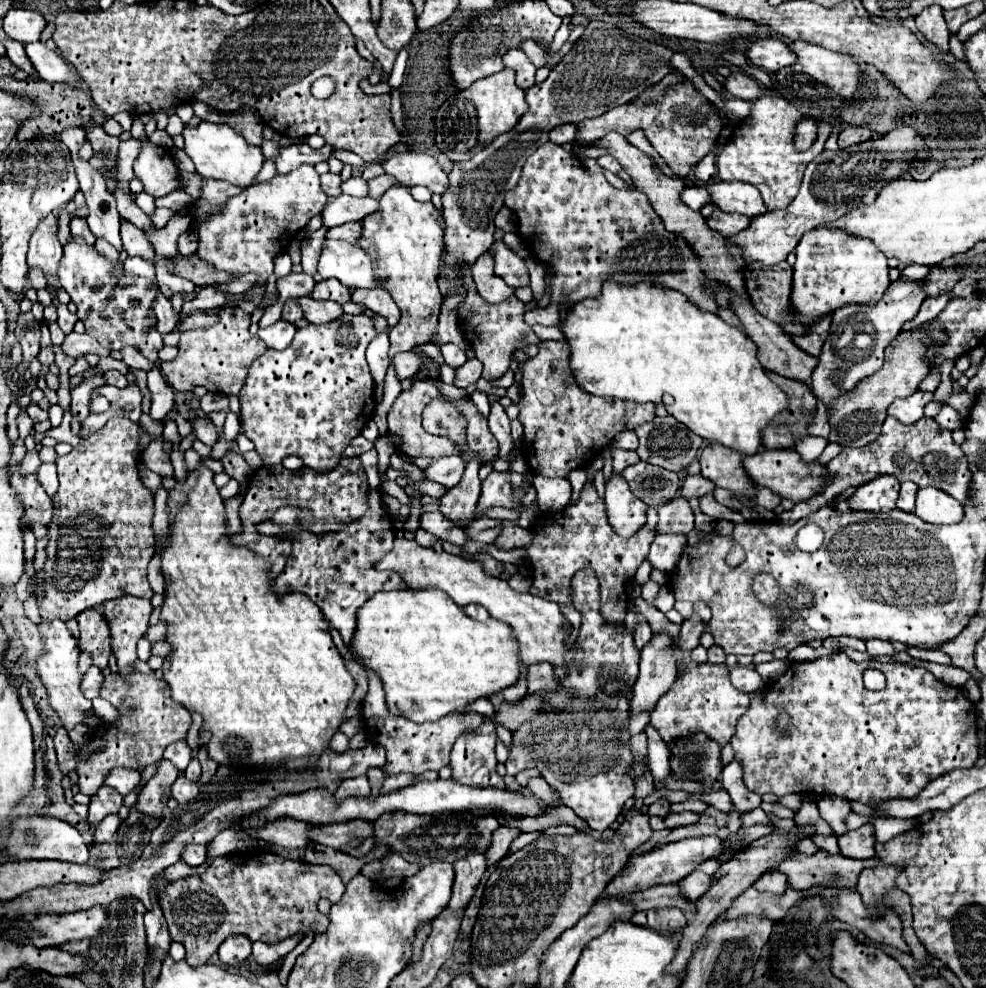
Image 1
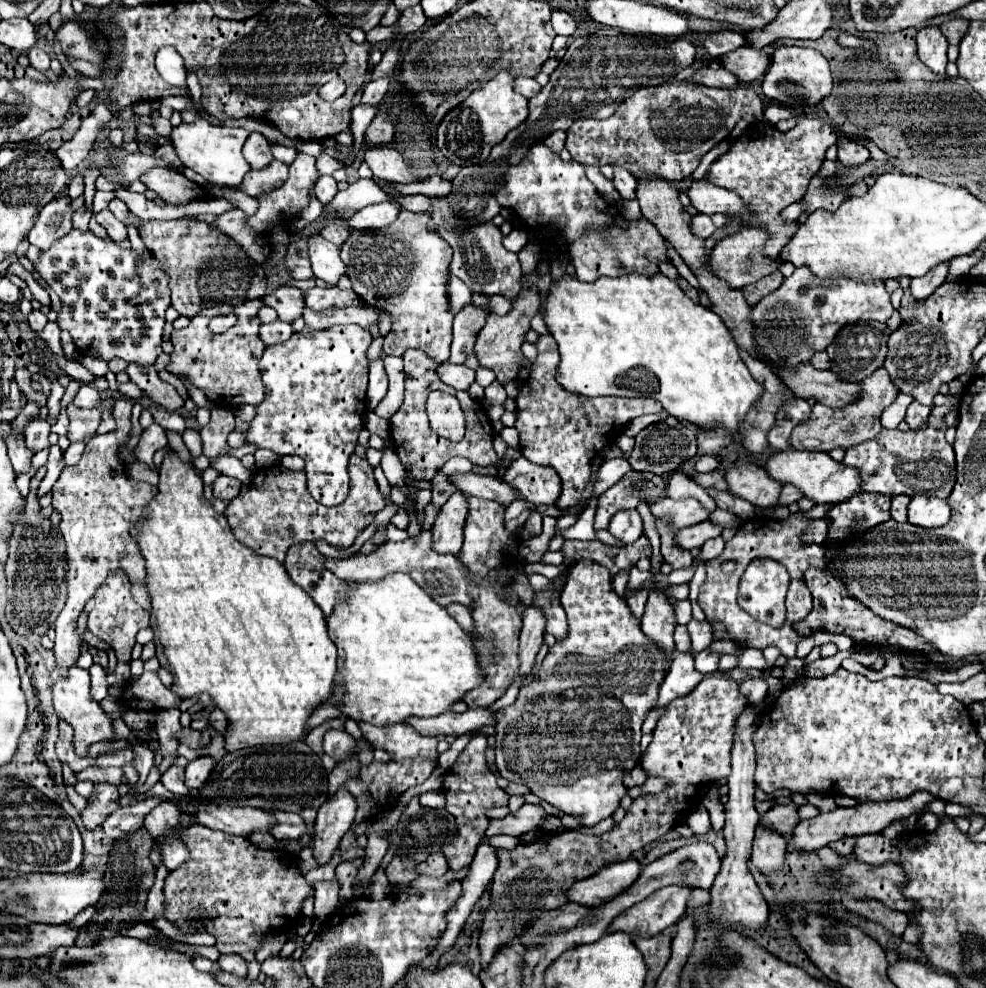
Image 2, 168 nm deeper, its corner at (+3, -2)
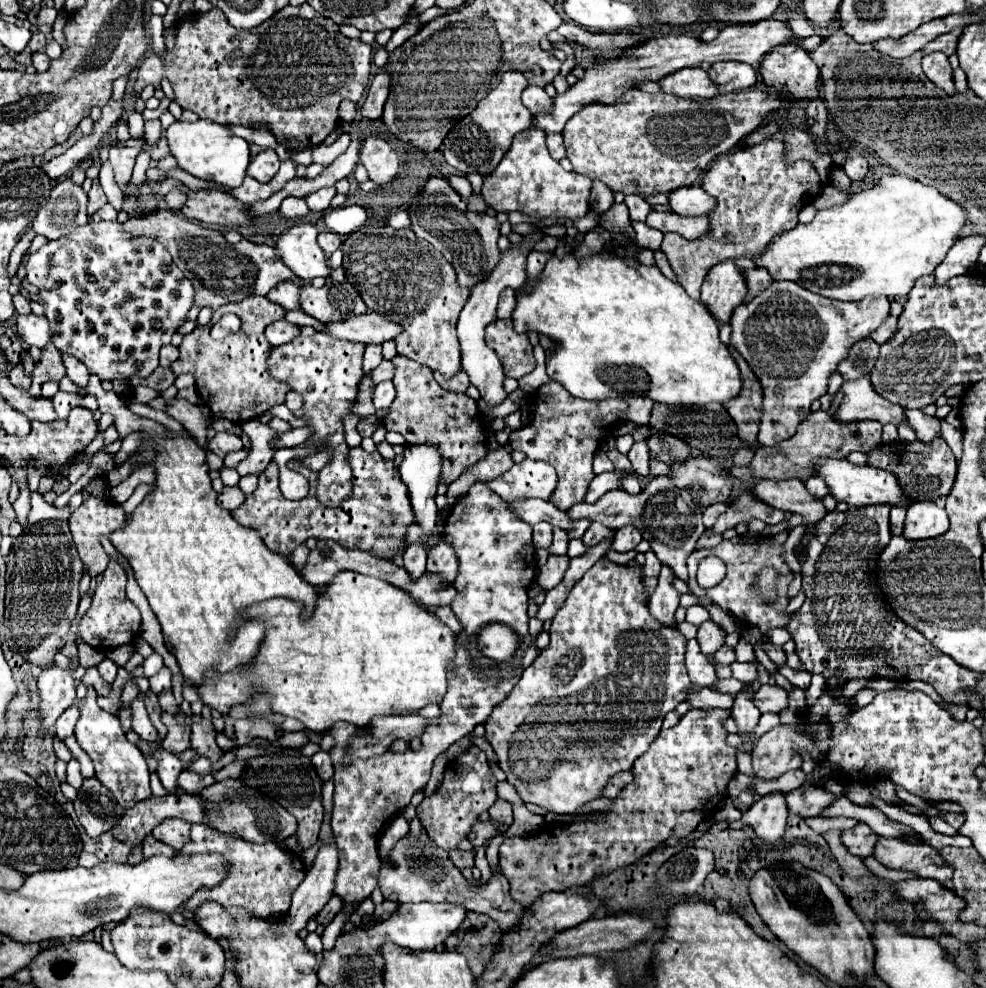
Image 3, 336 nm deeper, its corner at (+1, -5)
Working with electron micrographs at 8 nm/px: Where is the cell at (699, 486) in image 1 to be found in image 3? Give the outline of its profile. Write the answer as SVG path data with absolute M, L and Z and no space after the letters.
M743 446L733 454L733 464L737 466L747 466L751 460L753 460L753 448L749 446Z

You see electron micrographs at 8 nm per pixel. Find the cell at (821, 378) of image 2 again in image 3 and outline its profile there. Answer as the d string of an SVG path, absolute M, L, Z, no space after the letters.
M863 376L853 382L843 382L841 386L843 402L839 404L835 416L839 422L855 422L855 420L879 420L881 424L905 422L905 410L899 404L891 404L883 396L879 396L869 380Z

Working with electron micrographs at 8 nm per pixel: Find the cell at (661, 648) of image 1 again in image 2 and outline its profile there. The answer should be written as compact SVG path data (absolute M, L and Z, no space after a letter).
M653 589L649 593L645 613L641 617L641 629L651 641L655 641L665 651L669 659L675 651L675 643L673 643L675 625L677 625L675 611L667 601L667 595L661 593L659 589Z

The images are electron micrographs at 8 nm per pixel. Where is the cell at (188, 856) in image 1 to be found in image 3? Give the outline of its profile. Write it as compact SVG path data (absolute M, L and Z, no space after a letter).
M147 836L147 840L143 840L143 856L145 856L145 858L153 858L153 856L173 858L173 856L175 856L175 850L169 848L167 844L155 840L153 836Z

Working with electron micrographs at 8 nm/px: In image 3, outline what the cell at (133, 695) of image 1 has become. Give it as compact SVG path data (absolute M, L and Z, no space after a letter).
M161 668L153 678L149 678L151 684L151 692L155 694L163 694L171 688L171 672L167 668Z

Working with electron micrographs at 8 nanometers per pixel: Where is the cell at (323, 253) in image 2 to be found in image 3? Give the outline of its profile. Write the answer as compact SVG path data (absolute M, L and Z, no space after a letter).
M299 224L281 234L275 246L279 258L303 280L327 278L331 268L325 252L317 244L317 228L311 224Z

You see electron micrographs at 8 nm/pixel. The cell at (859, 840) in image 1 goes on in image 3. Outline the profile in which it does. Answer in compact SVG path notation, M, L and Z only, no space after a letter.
M879 838L873 856L891 870L909 870L921 878L933 878L947 888L951 880L951 868L939 860L939 852L929 844L907 844L897 838Z

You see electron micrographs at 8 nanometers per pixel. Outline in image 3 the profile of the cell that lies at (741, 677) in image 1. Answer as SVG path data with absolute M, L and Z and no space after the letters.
M763 684L757 692L753 692L753 704L761 712L781 712L787 708L787 692L777 684Z

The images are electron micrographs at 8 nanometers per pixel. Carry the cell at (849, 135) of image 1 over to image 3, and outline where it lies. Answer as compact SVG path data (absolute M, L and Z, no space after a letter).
M861 154L849 156L849 158L845 160L845 164L843 164L843 170L845 170L845 174L847 174L851 180L863 180L865 174L867 174L867 170L869 170L867 158L861 156Z

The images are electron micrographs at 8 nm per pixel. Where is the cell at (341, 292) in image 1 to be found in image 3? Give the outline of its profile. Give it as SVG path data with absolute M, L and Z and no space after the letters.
M337 284L323 288L303 286L301 288L301 308L305 314L317 318L319 322L327 320L345 320L351 314L363 314L367 312L367 306L363 304L359 292L349 284Z

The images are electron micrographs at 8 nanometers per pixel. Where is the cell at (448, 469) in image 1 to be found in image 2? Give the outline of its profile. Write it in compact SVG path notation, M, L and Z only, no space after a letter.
M469 471L469 473L455 473L455 475L451 475L451 479L459 491L475 495L475 497L483 497L489 501L497 501L503 507L509 507L513 503L513 499L517 499L515 489L509 487L507 483L499 481L497 477L473 475Z

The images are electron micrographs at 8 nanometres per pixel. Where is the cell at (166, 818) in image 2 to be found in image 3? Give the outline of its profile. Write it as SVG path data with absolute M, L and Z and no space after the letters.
M167 818L161 824L157 824L157 828L151 832L157 840L169 844L171 848L179 850L189 836L189 824L183 820L175 820L175 818Z

